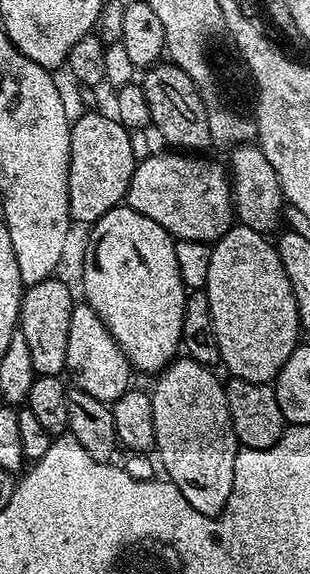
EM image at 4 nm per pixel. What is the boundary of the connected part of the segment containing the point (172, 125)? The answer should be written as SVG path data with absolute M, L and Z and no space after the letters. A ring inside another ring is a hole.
M158 63L145 73L141 85L150 107L151 126L173 148L204 151L211 143L214 131L209 127L208 108L196 84L184 71L171 63Z

